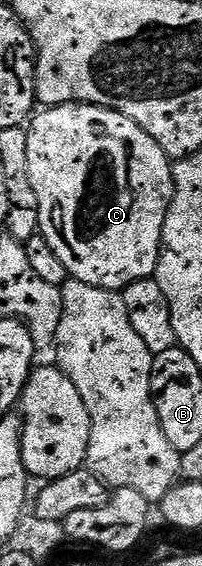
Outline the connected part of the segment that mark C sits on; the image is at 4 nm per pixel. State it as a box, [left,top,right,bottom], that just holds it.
[28,103,174,292]

